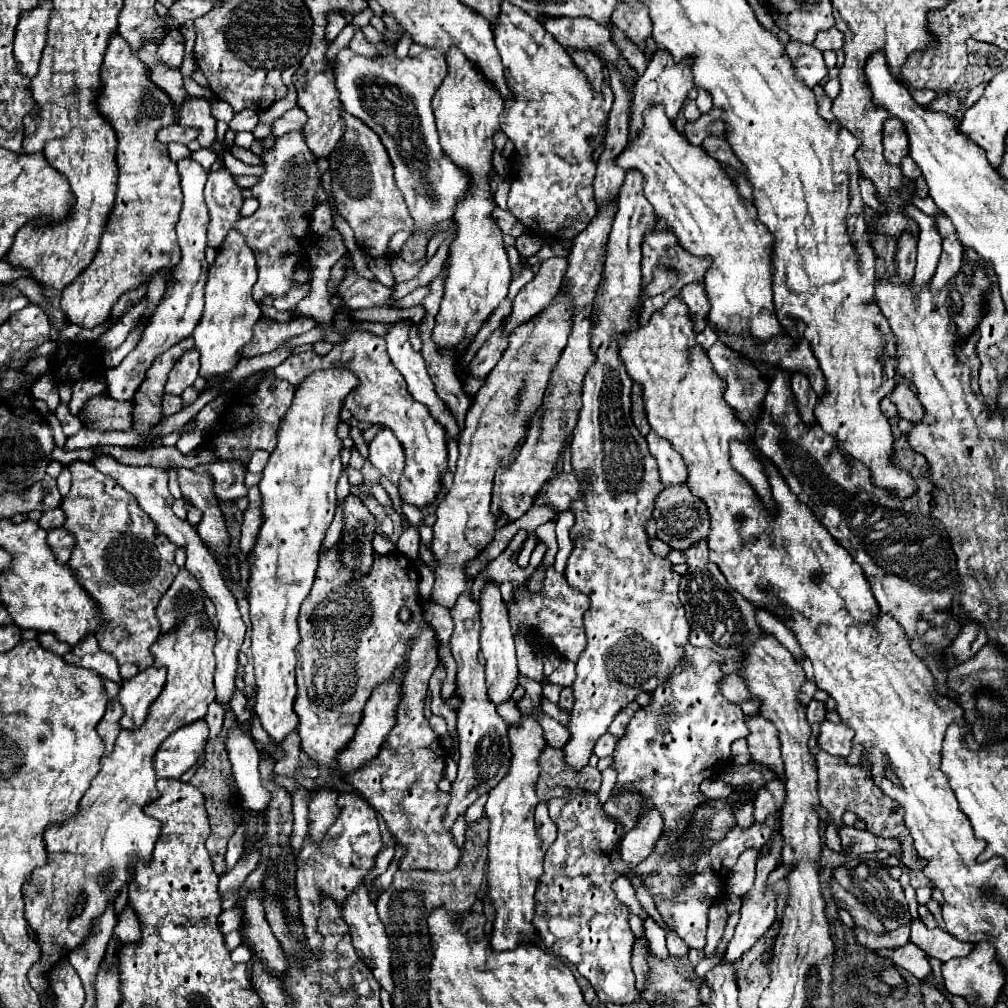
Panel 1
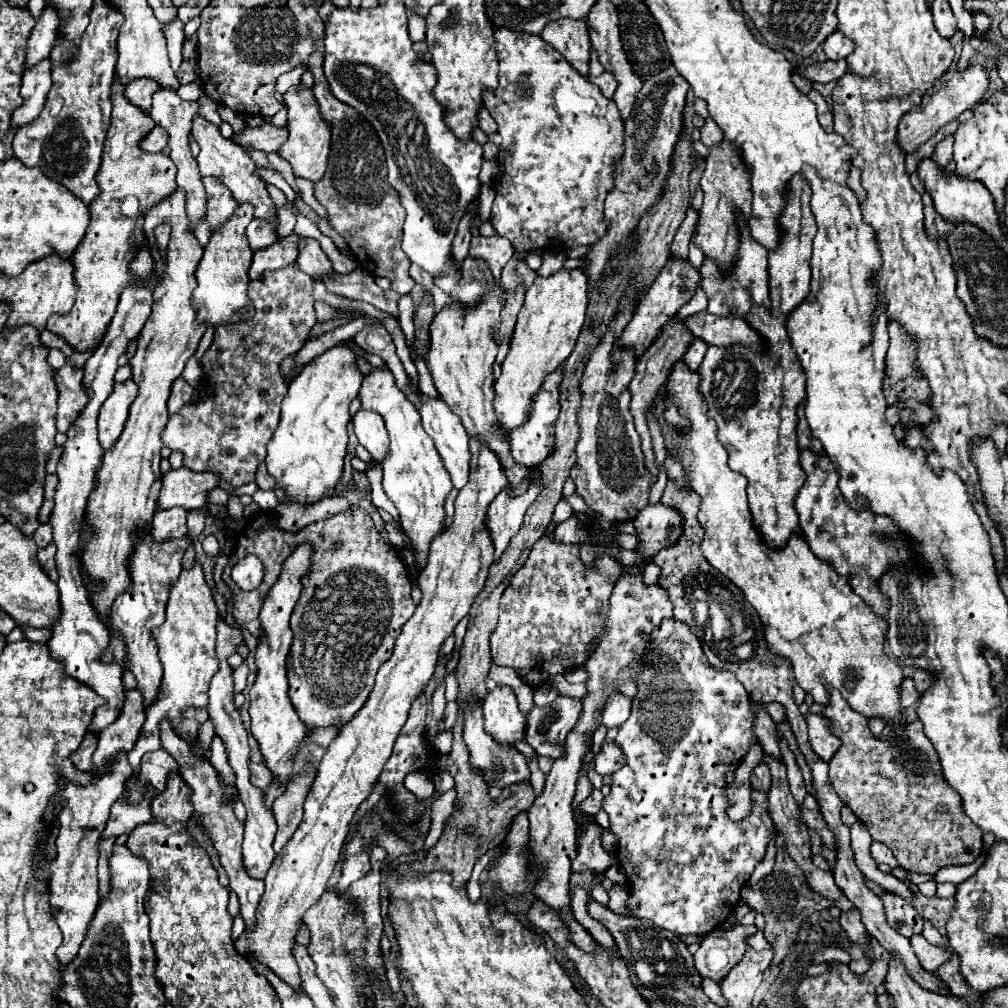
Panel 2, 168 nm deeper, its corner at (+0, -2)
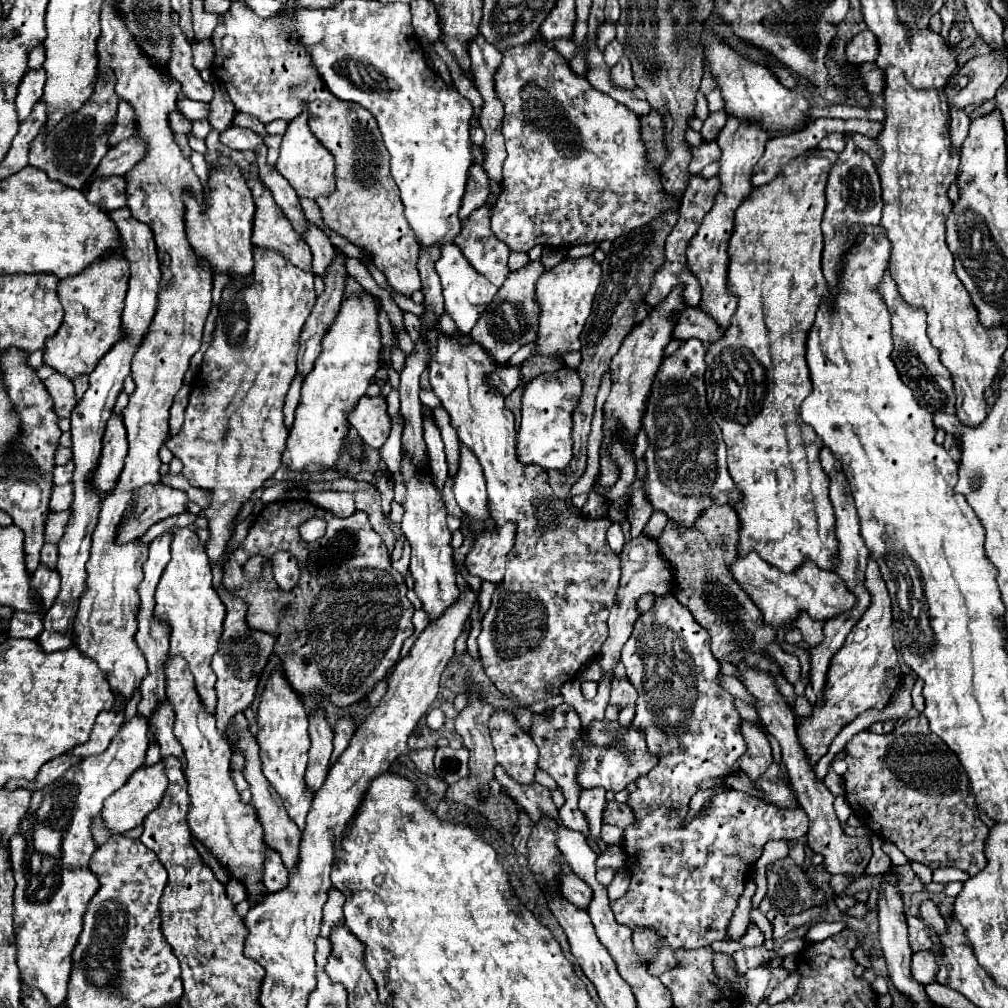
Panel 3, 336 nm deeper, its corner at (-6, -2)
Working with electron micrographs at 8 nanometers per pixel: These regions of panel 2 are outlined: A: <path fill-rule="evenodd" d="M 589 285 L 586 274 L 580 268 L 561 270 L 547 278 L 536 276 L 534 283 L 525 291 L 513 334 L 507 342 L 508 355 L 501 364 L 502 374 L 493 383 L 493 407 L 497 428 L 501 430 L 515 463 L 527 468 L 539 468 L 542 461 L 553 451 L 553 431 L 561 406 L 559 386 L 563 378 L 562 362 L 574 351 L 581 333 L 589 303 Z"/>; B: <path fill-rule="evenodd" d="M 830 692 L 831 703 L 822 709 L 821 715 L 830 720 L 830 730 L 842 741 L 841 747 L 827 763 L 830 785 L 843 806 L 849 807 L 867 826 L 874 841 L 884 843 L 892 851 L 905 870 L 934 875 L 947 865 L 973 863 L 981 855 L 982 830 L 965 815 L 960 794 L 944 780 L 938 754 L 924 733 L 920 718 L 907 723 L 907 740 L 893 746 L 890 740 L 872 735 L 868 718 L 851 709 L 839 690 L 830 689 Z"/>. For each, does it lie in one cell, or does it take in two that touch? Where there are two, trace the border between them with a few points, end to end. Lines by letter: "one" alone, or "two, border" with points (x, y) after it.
A: two, border (560, 368), (556, 368), (543, 379), (535, 395), (531, 413), (511, 434), (509, 443)
B: one

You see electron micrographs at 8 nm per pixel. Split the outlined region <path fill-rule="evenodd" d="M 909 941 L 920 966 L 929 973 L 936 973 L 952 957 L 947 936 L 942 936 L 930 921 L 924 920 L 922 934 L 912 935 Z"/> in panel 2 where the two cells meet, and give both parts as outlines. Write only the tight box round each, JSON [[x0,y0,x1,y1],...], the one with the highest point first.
[[922,920,949,946],[909,934,953,973]]

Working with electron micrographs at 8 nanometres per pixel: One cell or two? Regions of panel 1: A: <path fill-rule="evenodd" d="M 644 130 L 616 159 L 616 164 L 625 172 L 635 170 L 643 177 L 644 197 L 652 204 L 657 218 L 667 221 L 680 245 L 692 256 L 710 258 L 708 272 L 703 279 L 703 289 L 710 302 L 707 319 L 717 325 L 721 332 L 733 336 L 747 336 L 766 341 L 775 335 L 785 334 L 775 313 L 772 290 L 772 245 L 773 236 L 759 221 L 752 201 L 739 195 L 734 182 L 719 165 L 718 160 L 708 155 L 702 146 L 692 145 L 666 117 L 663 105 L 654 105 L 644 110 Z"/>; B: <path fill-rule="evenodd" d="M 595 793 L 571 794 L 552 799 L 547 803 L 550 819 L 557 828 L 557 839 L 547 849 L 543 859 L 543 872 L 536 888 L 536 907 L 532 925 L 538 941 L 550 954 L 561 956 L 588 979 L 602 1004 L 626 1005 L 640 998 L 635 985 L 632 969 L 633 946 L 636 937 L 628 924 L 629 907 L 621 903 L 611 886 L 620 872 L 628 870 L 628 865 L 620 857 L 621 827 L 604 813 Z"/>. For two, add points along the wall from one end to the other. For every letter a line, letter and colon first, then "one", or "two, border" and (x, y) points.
A: one
B: one

